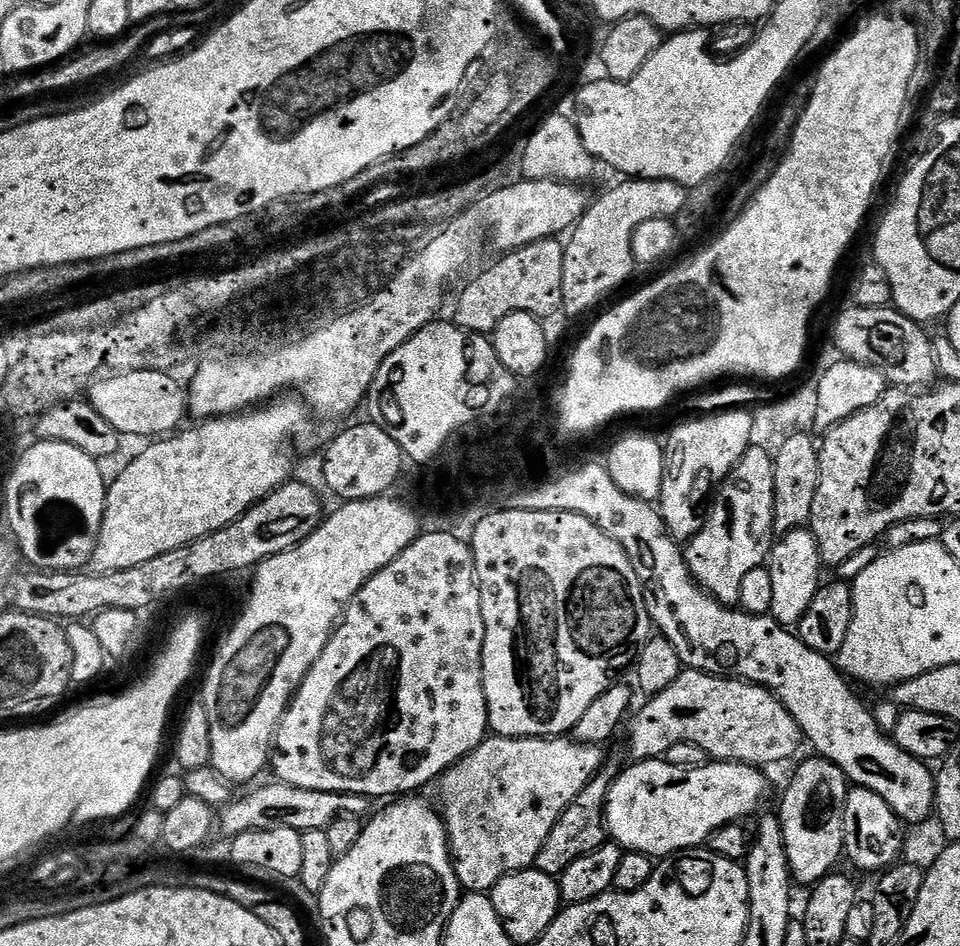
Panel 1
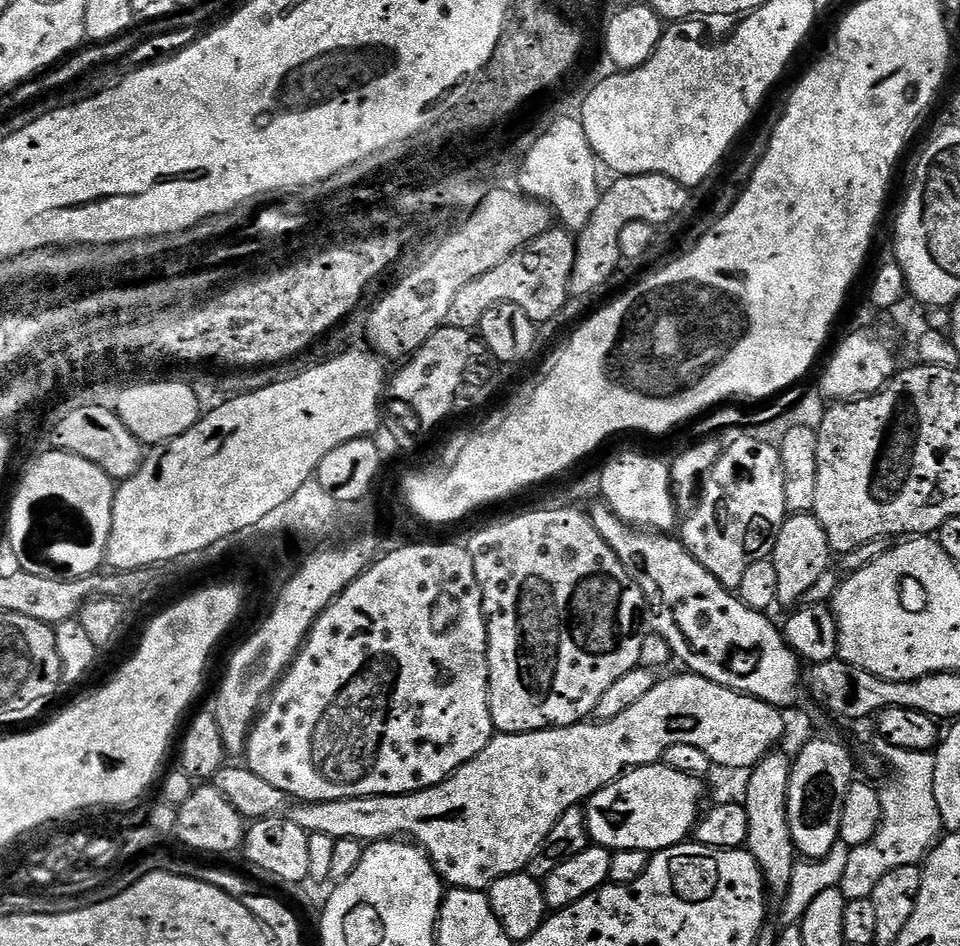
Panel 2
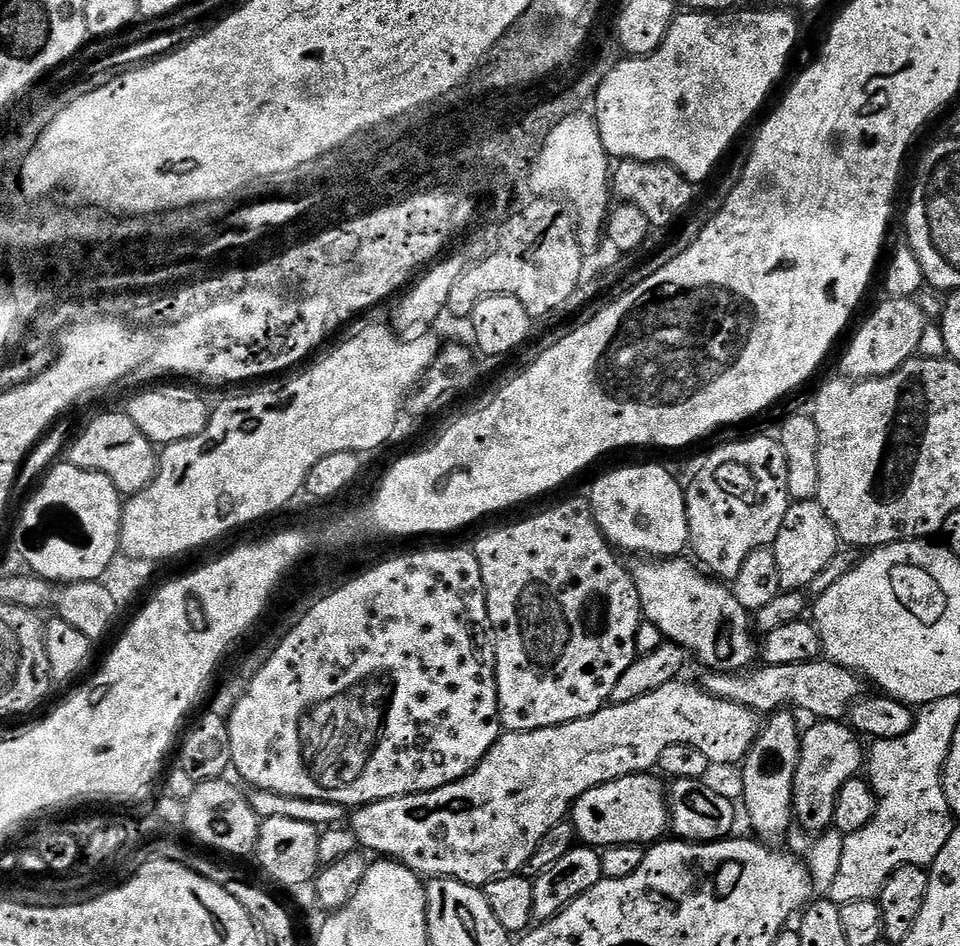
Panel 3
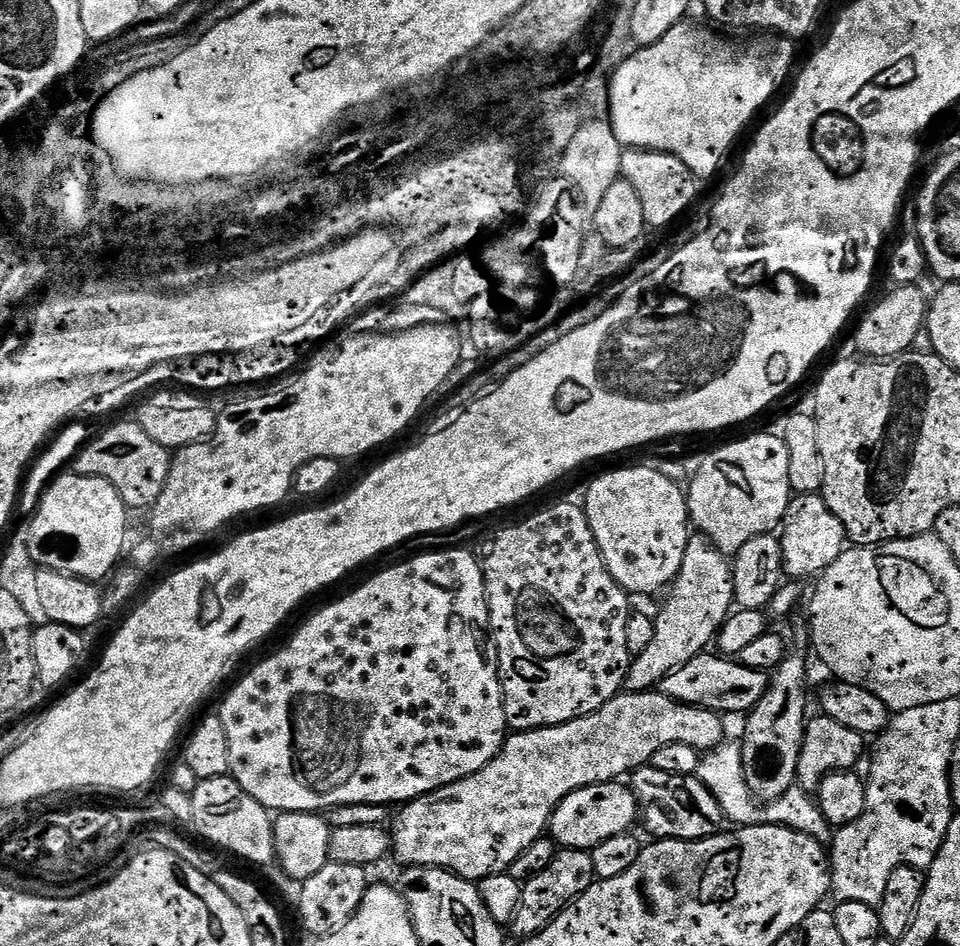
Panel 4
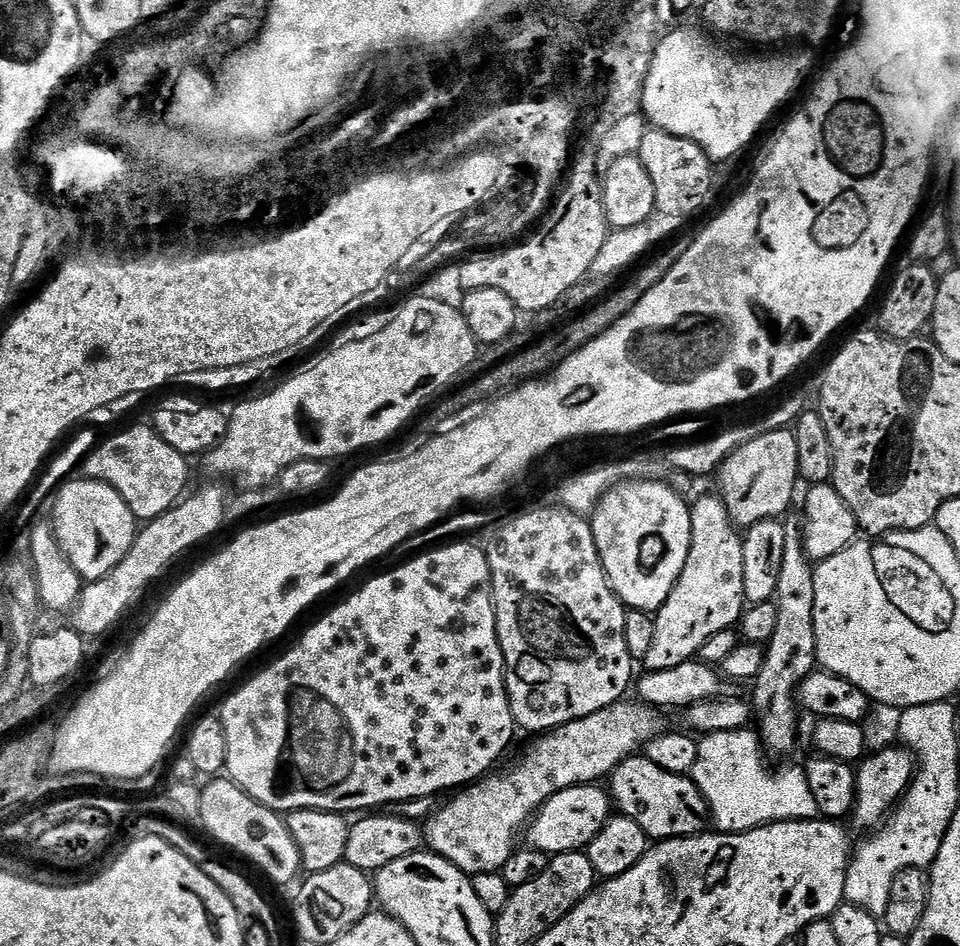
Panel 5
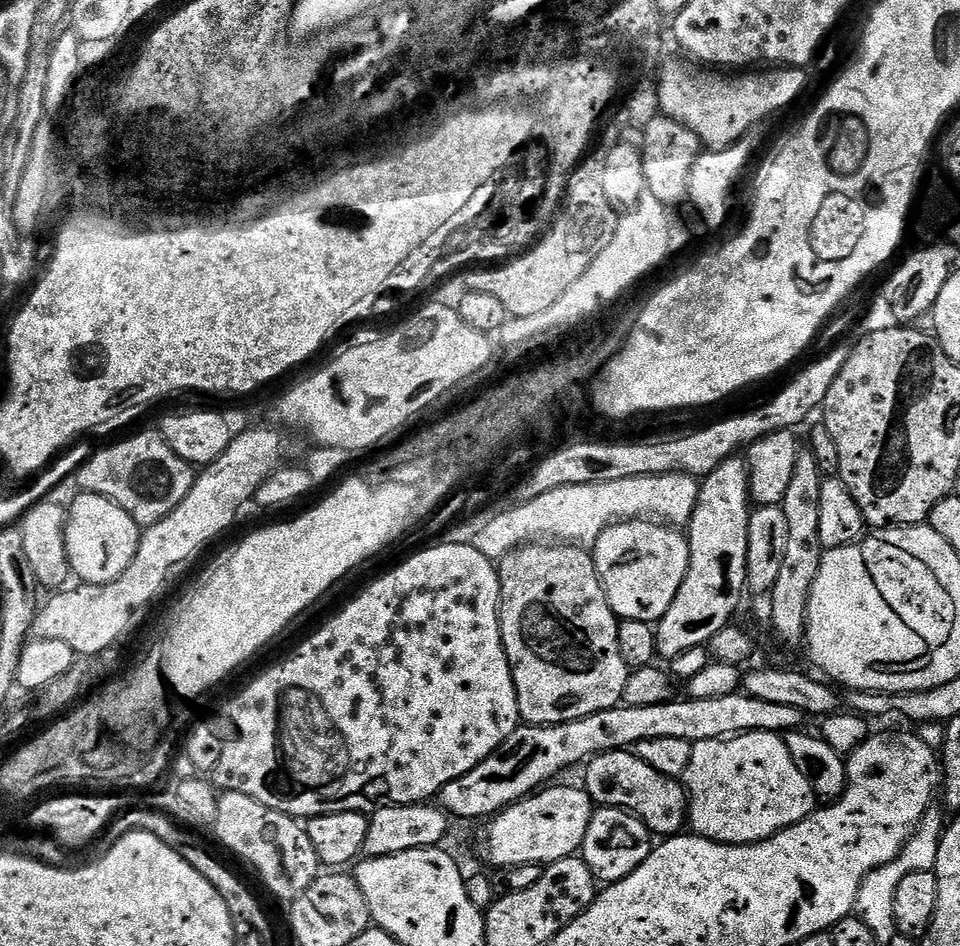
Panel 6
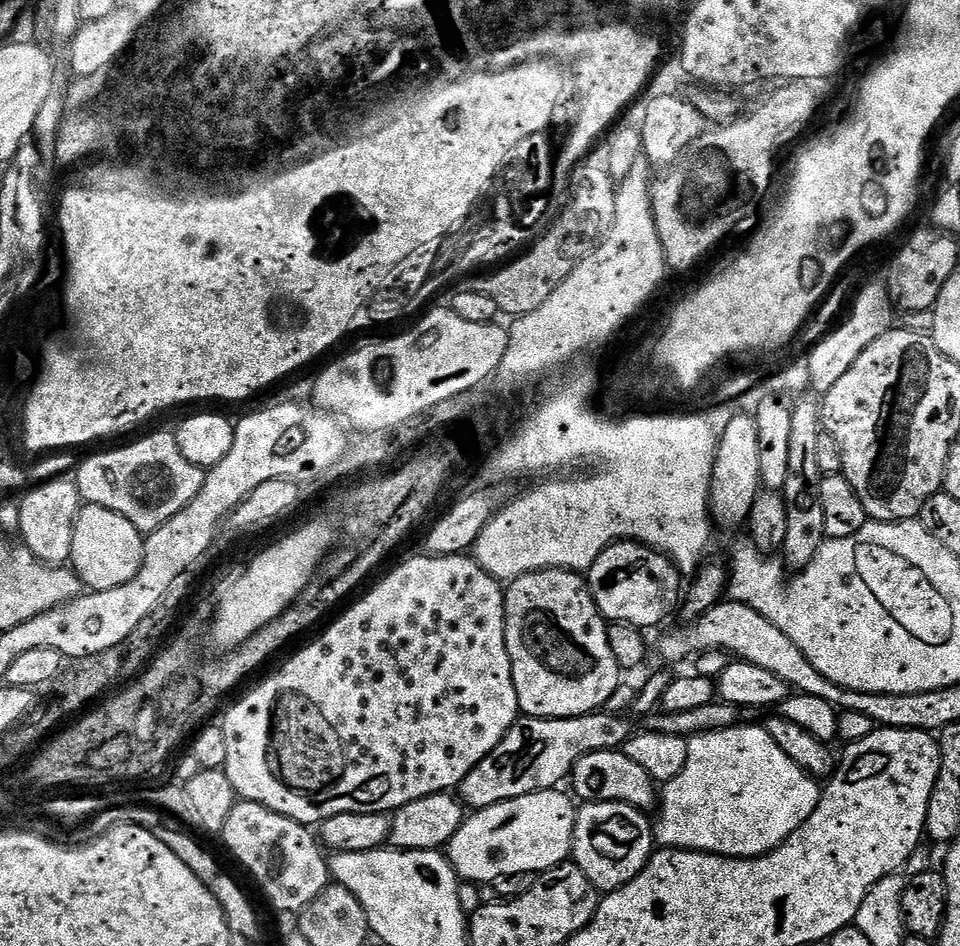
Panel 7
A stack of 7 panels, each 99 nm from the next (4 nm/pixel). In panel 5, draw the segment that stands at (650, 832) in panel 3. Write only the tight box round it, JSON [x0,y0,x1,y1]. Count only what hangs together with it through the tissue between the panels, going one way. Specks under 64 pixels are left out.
[526,784,614,852]

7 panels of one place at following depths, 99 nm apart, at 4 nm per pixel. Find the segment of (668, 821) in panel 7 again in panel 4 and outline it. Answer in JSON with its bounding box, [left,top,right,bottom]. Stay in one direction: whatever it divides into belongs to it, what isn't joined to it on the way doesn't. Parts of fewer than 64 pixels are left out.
[698,742,834,842]

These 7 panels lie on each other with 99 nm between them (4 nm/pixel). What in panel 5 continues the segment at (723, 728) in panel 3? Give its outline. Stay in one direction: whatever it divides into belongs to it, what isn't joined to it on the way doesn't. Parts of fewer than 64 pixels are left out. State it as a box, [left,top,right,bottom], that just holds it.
[422,702,666,877]

